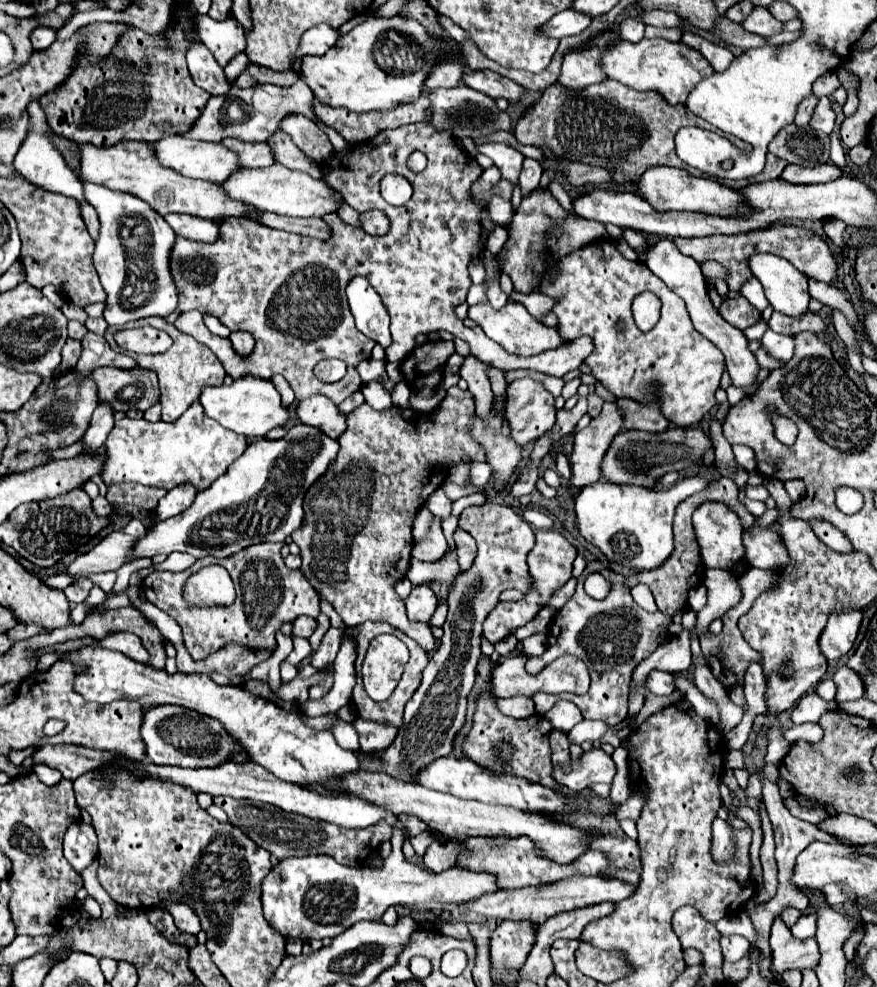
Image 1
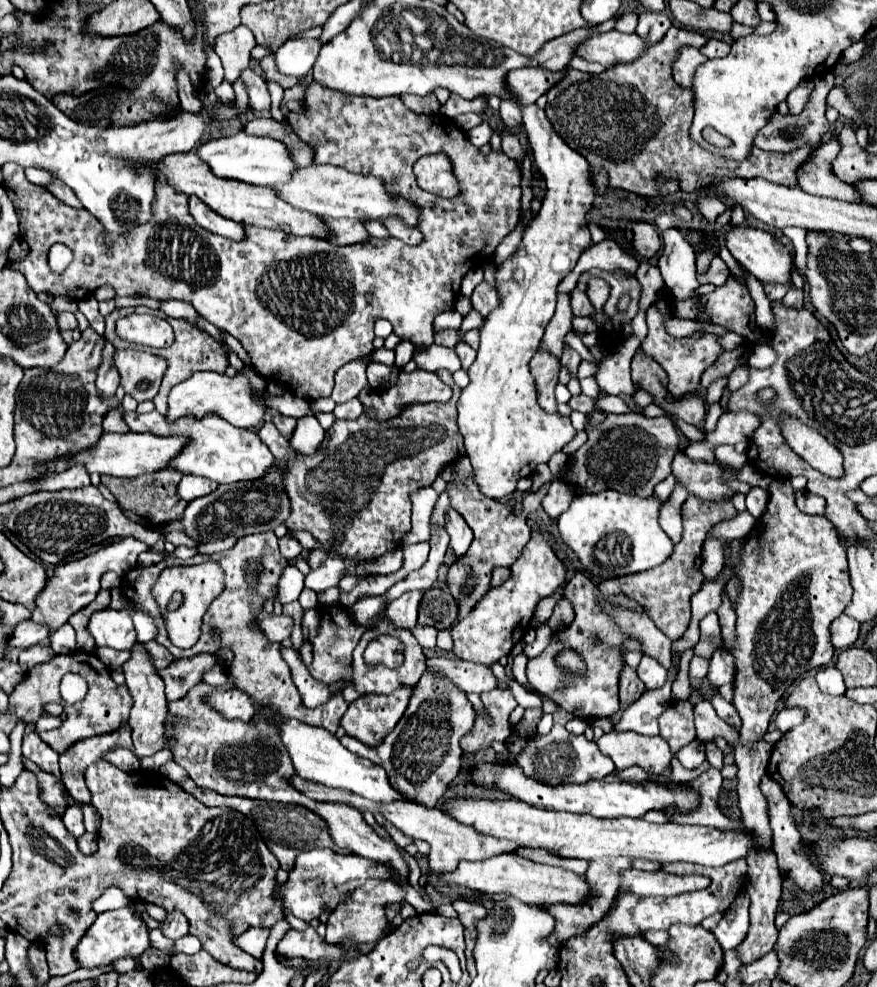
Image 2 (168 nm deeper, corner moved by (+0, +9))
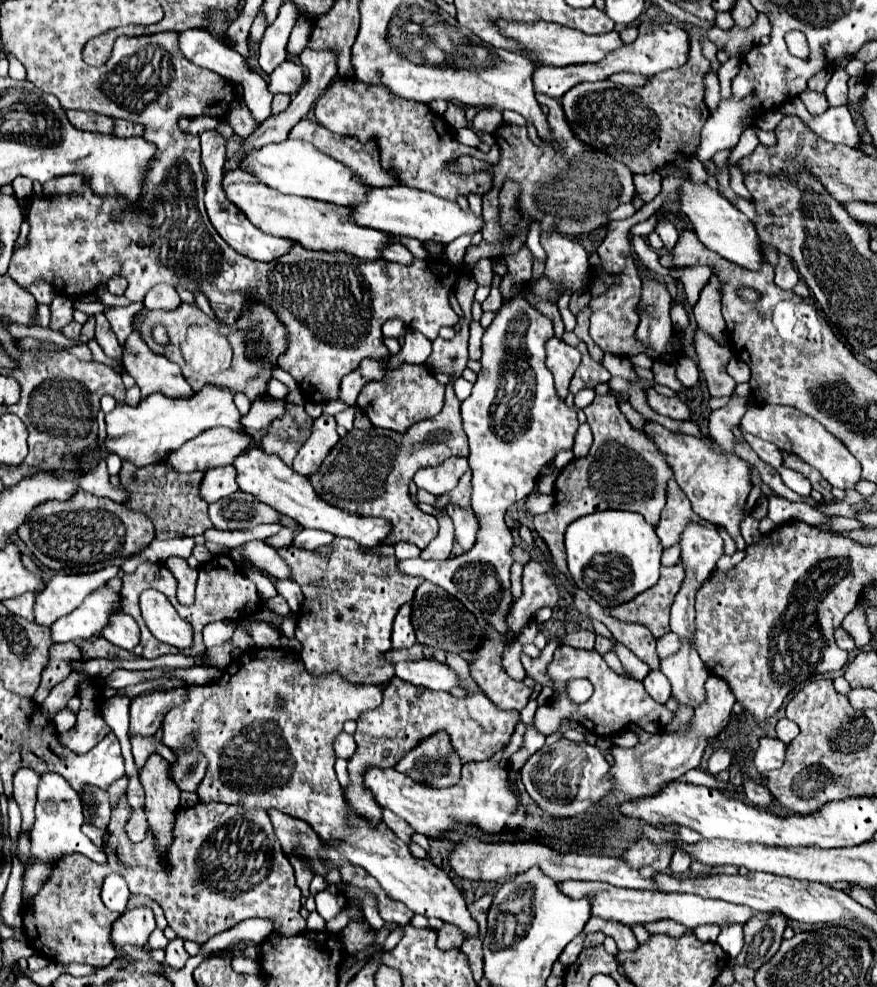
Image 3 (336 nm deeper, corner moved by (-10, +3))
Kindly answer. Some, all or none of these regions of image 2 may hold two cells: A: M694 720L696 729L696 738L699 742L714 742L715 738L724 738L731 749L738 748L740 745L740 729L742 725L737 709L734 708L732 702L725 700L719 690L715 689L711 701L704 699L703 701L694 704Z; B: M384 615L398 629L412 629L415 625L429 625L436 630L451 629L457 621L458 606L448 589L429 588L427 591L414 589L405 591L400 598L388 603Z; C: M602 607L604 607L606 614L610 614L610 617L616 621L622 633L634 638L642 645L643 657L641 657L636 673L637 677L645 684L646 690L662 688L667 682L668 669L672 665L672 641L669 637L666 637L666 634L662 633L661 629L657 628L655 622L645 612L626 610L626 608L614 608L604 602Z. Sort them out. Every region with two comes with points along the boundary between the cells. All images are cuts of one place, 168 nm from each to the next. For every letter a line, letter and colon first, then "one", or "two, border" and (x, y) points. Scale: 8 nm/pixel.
A: two, border (711, 701), (710, 704), (715, 712), (730, 725), (738, 728)
B: two, border (425, 591), (418, 607), (417, 624)
C: two, border (643, 653), (654, 657), (667, 669)

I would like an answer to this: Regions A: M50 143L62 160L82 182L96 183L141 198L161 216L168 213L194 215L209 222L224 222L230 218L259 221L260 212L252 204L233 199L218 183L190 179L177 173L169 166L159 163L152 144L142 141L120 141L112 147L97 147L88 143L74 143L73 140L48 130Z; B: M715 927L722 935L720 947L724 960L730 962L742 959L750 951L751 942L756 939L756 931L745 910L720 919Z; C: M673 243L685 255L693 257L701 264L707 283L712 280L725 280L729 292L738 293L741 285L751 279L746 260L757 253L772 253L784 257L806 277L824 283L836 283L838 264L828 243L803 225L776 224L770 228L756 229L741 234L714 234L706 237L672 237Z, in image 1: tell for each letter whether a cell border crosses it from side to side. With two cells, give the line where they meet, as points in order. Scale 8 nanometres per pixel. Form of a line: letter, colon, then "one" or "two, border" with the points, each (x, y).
A: two, border (79, 144), (78, 147), (81, 155), (79, 176)
B: two, border (722, 936), (730, 933), (741, 934), (750, 942)
C: two, border (700, 263), (703, 261), (718, 262), (725, 271), (725, 280)

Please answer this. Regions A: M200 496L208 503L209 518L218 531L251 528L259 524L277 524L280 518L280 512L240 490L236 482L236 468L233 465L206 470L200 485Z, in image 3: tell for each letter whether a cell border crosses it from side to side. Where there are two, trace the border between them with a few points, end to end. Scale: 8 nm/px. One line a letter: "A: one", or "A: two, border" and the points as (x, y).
A: two, border (239, 488), (237, 491), (208, 504)

